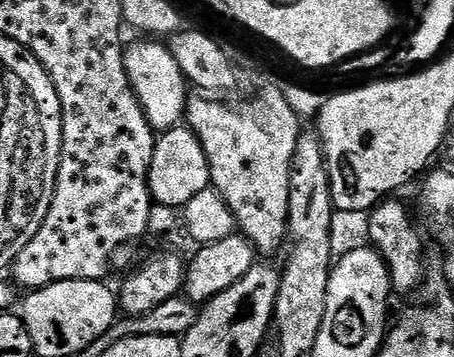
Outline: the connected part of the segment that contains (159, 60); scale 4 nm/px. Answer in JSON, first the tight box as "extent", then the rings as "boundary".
{"extent":[125,41,187,133],"boundary":[[[161,41],[153,42],[157,43],[128,44],[125,47],[125,68],[147,121],[153,126],[154,132],[164,133],[182,122],[187,102],[187,80],[168,46]]]}

